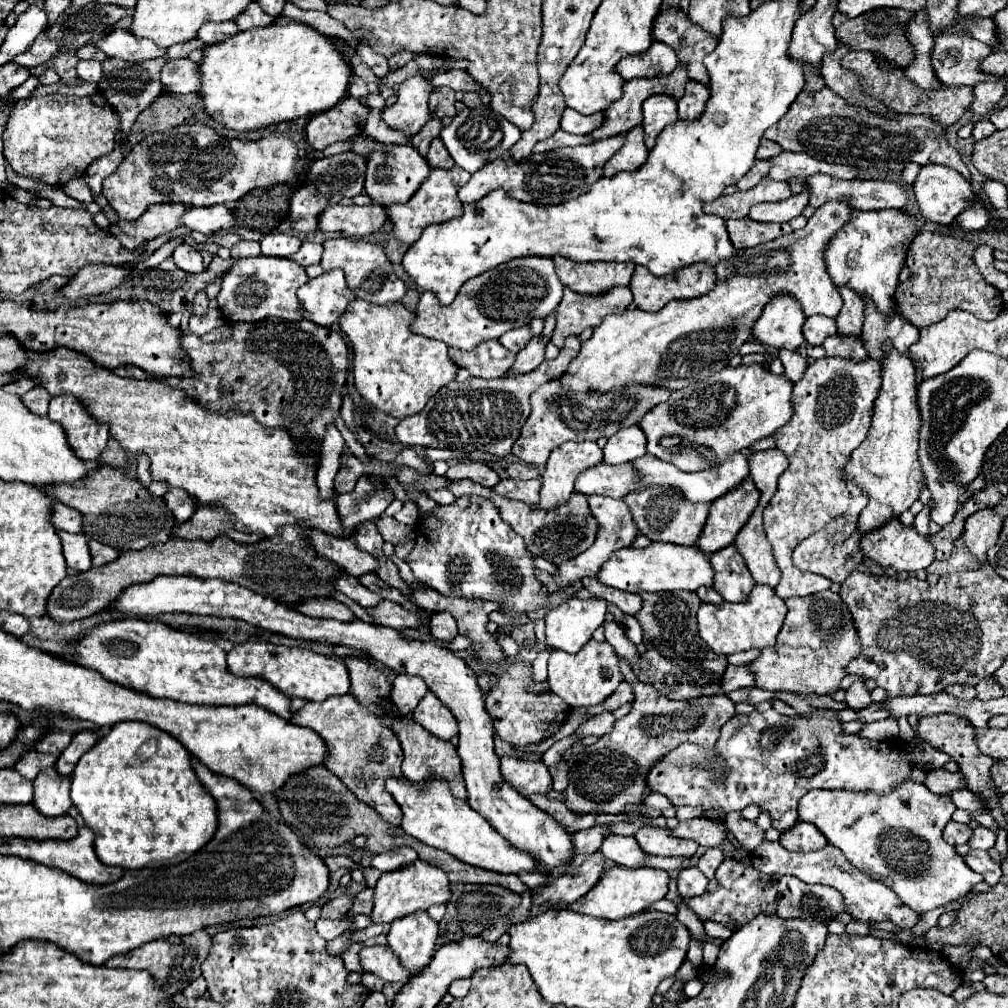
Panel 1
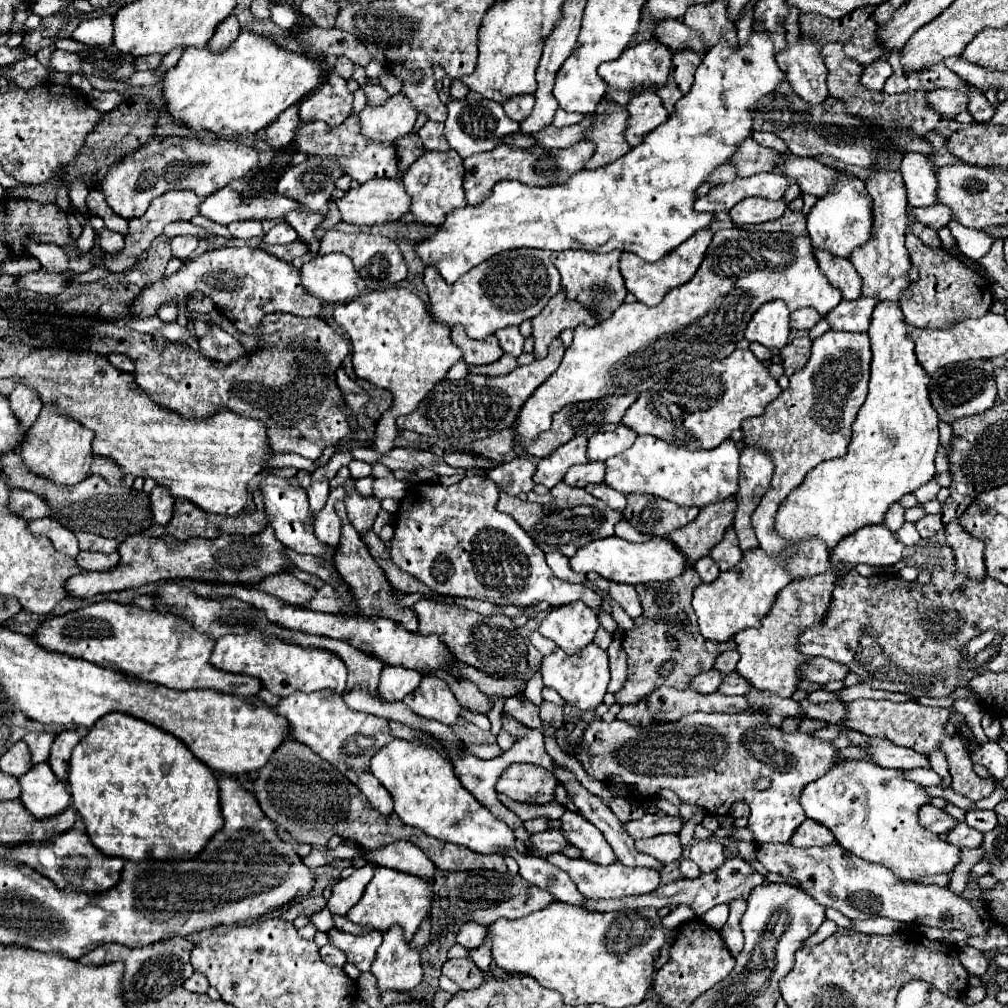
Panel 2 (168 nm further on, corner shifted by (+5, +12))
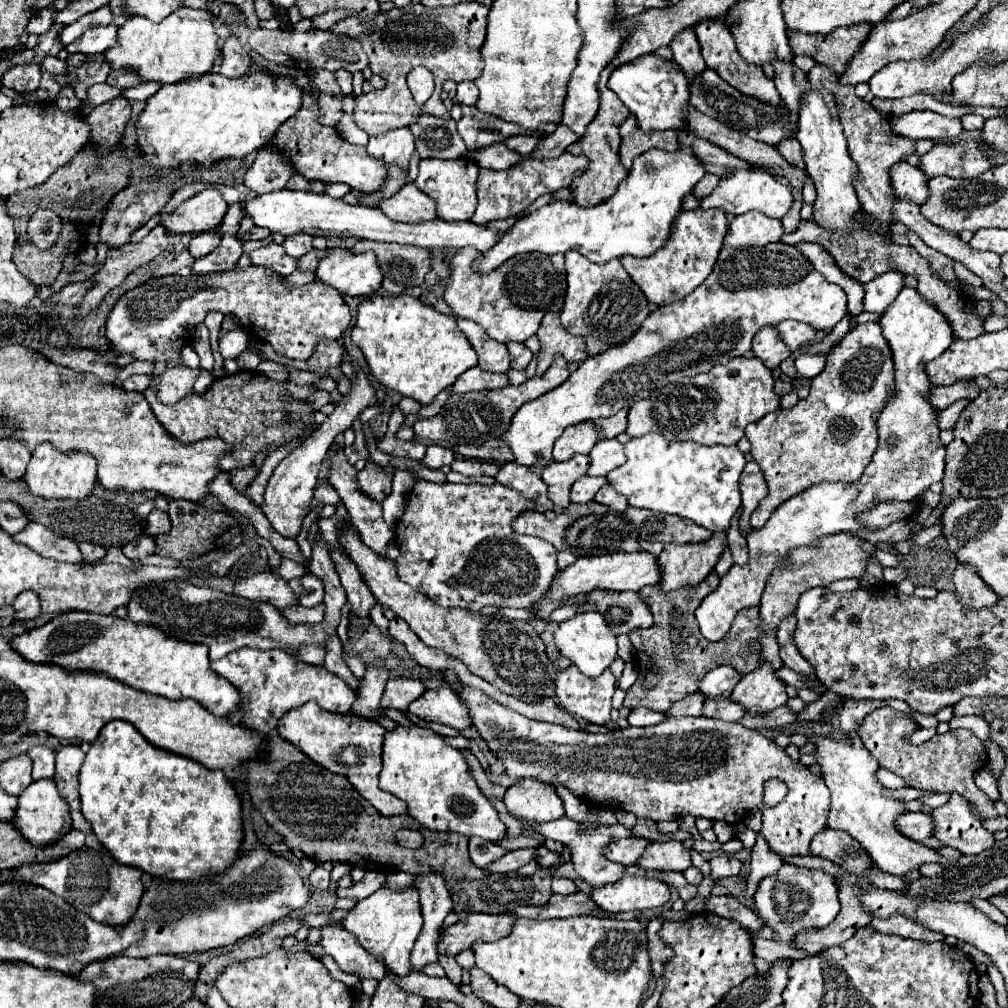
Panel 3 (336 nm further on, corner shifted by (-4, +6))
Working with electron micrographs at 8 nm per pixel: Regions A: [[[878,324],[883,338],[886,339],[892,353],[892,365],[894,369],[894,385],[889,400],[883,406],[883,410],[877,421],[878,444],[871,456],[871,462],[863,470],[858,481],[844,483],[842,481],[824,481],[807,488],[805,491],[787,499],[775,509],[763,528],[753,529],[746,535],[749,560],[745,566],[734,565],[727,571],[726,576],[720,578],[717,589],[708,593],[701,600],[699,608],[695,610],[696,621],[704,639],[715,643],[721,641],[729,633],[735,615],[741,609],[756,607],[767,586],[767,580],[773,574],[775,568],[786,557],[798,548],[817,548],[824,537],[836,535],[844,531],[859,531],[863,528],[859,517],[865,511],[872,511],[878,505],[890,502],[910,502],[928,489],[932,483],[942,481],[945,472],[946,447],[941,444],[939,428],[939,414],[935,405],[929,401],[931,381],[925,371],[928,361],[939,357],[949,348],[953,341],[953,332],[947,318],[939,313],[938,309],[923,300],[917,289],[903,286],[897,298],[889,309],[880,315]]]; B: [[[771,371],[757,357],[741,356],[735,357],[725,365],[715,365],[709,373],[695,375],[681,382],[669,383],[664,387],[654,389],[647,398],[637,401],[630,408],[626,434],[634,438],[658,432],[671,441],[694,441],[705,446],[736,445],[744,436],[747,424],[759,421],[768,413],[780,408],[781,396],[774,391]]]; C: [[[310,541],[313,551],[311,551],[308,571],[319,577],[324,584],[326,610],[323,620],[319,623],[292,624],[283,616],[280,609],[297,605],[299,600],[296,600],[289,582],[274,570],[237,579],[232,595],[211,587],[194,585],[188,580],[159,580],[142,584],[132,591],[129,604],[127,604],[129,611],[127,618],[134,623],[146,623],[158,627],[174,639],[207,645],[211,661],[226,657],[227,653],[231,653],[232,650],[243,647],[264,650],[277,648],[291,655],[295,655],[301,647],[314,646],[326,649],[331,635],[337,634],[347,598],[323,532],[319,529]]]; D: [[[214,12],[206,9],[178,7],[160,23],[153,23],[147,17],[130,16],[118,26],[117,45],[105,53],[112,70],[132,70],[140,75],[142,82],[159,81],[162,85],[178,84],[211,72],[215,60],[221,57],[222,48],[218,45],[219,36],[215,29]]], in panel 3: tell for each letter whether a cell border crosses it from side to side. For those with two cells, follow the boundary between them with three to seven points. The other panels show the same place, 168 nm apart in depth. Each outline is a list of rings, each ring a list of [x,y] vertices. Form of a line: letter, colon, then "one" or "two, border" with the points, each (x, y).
A: one
B: one
C: two, border (233, 594), (244, 596), (250, 600), (269, 603), (279, 609)
D: one

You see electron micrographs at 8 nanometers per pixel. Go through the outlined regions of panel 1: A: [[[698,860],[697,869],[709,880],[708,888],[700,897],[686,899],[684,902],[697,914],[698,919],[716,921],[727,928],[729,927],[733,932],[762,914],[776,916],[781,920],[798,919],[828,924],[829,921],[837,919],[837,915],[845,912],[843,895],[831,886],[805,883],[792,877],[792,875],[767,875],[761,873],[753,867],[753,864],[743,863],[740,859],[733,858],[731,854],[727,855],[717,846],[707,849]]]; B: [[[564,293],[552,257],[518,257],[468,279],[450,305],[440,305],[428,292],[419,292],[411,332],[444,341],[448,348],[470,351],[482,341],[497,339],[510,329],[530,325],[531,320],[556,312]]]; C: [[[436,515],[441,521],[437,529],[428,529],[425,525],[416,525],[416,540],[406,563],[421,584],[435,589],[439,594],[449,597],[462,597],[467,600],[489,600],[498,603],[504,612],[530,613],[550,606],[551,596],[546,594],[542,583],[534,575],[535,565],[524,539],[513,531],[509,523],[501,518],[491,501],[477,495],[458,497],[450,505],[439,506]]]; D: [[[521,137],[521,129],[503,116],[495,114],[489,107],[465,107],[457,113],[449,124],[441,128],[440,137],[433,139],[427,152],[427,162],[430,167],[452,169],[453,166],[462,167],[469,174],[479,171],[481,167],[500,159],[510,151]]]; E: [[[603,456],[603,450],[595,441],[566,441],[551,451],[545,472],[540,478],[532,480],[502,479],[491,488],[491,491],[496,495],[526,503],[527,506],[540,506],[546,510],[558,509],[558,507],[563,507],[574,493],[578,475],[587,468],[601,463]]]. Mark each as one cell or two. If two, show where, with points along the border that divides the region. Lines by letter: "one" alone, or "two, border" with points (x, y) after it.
A: two, border (727, 855), (716, 868), (709, 880)
B: one
C: one
D: two, border (440, 137), (447, 153), (456, 165)
E: two, border (541, 477), (540, 491), (538, 505)

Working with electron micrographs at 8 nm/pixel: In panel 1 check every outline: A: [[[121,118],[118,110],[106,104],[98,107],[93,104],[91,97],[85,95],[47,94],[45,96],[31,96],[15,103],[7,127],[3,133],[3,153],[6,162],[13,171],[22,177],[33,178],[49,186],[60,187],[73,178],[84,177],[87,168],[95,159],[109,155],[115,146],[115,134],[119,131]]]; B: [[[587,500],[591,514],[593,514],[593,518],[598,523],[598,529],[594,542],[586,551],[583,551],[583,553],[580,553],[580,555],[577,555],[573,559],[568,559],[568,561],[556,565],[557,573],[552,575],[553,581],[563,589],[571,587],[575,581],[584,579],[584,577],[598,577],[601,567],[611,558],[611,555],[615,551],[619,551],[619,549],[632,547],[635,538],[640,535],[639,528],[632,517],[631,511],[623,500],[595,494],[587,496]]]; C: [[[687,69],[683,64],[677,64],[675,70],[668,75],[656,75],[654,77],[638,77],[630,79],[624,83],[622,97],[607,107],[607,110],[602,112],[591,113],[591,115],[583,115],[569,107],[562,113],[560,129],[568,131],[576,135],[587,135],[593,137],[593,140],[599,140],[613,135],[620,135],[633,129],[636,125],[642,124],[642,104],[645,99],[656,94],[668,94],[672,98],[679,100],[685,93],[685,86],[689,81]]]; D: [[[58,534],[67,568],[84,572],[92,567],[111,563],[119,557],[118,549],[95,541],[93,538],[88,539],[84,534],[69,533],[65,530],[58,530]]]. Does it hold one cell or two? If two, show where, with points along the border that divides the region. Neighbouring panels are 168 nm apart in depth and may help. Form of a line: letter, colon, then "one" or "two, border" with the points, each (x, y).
A: one
B: one
C: two, border (604, 111), (605, 121), (597, 129), (589, 133)
D: two, border (88, 539), (87, 543), (92, 566)

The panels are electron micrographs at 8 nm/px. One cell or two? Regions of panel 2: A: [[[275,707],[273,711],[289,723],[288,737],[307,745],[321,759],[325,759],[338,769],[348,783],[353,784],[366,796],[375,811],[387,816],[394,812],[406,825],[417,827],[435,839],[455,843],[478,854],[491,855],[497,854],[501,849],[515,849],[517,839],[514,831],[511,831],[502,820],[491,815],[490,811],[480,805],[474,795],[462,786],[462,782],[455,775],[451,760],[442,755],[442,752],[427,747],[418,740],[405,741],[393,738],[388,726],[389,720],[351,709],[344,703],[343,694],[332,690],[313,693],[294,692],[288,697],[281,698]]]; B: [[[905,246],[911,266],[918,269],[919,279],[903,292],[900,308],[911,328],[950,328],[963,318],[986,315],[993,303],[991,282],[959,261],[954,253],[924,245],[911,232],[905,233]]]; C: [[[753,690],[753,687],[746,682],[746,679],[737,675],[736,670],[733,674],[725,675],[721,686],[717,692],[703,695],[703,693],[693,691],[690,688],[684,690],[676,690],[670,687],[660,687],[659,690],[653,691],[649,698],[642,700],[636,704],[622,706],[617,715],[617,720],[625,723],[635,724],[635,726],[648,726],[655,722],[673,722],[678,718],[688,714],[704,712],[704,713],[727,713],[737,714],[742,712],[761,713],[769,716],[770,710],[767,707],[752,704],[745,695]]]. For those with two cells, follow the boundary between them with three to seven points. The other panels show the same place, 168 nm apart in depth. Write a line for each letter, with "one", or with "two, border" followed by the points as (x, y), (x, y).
A: two, border (393, 738), (369, 760), (369, 772), (389, 793), (393, 811)
B: one
C: two, border (717, 692), (731, 695), (744, 696)

